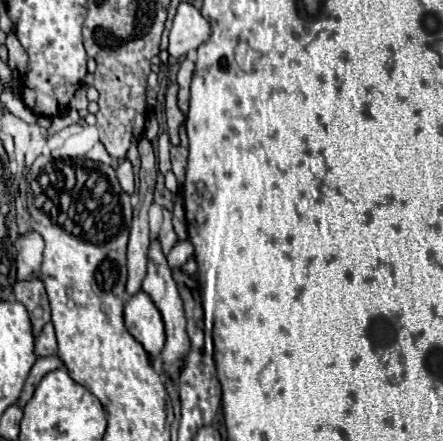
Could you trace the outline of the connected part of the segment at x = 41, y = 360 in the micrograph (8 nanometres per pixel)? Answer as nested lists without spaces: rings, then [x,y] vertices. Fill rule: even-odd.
[[[52,355],[52,357],[38,357],[36,363],[34,363],[34,367],[32,367],[32,371],[30,371],[30,375],[28,375],[28,379],[26,379],[26,383],[24,383],[22,395],[20,395],[20,399],[18,399],[18,407],[24,407],[24,405],[28,403],[28,399],[32,399],[34,389],[38,387],[40,379],[42,379],[48,371],[54,371],[54,369],[60,369],[60,367],[64,367],[64,363],[62,363],[56,355]]]

